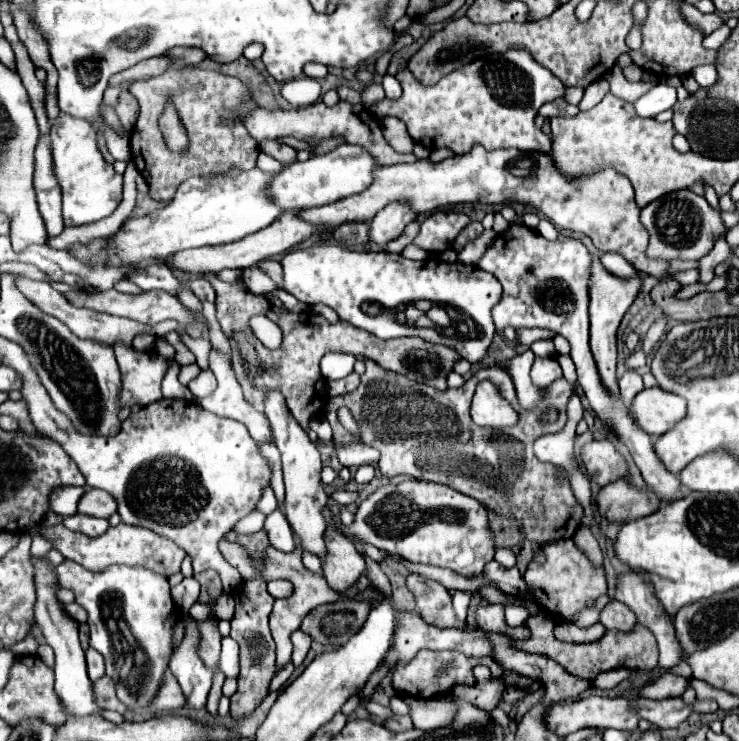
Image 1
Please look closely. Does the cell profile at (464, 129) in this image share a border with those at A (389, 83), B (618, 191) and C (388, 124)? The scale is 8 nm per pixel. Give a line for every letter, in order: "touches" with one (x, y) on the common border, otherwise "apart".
A: touches (401, 89)
B: touches (503, 148)
C: touches (403, 123)

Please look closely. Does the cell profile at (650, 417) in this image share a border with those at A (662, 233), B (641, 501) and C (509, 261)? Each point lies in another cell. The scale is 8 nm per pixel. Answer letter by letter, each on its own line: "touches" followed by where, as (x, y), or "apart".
A: apart
B: apart
C: touches (637, 425)

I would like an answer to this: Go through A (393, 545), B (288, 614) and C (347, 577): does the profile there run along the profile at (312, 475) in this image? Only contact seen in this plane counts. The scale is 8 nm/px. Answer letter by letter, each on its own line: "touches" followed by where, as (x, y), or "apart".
A: apart
B: touches (300, 543)
C: touches (324, 543)

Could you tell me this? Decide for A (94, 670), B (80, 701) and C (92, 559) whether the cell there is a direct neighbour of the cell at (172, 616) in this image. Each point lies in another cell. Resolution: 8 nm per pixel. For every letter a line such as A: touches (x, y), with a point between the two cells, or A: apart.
A: touches (101, 655)
B: touches (56, 577)
C: touches (114, 565)

